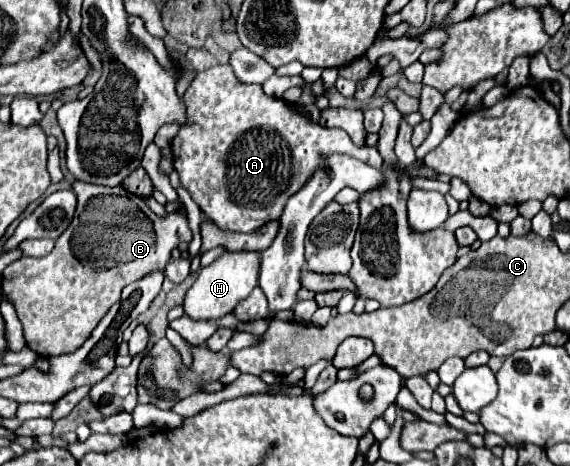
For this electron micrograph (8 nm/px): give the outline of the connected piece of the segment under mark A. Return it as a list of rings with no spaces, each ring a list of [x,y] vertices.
[[[216,65],[198,73],[184,93],[184,103],[188,105],[188,125],[184,125],[172,141],[174,167],[180,175],[180,185],[212,223],[228,231],[250,233],[260,229],[260,225],[278,219],[284,201],[308,181],[308,173],[312,173],[316,165],[324,165],[328,153],[348,153],[376,169],[382,165],[380,153],[374,147],[356,147],[342,129],[312,123],[298,115],[290,103],[264,95],[260,85],[240,83],[230,65]]]

